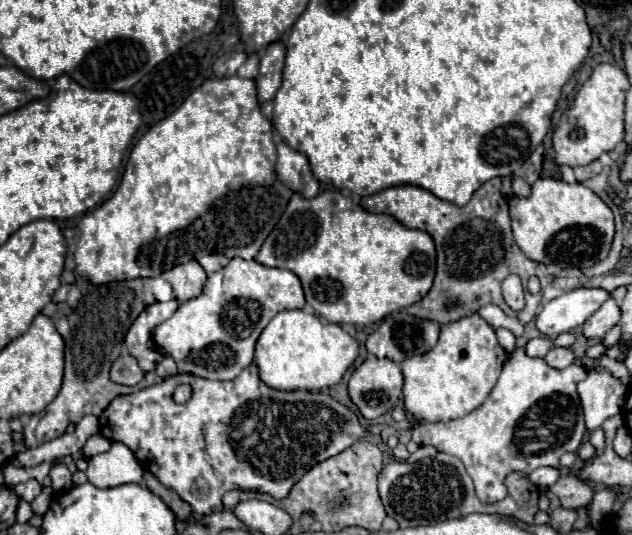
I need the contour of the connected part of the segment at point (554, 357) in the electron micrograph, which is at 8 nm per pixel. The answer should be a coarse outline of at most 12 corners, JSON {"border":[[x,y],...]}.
{"border":[[555,348],[545,356],[553,368],[567,368],[575,362],[571,348]]}

